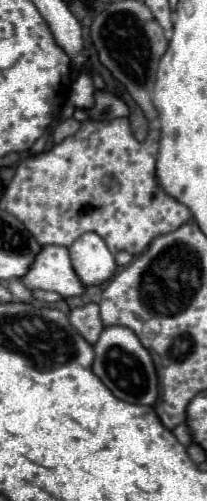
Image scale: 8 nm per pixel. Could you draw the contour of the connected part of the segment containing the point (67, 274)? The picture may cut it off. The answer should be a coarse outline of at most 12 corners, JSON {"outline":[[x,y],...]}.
{"outline":[[42,246],[20,280],[64,298],[84,292],[66,246]]}

